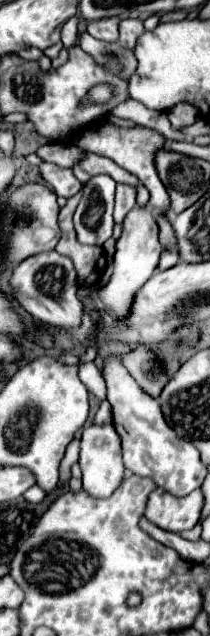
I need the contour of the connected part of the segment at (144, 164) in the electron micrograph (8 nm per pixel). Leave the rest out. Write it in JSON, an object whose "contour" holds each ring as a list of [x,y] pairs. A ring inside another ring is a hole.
{"contour":[[[110,122],[86,128],[78,138],[76,138],[76,146],[100,156],[106,156],[110,160],[114,160],[116,164],[120,164],[122,168],[130,170],[132,174],[136,174],[140,178],[140,182],[148,188],[150,192],[150,208],[160,210],[162,214],[166,214],[170,210],[170,198],[168,192],[164,188],[164,184],[160,182],[158,174],[156,174],[156,154],[164,148],[164,134],[160,134],[158,130],[146,128],[146,126],[132,126],[132,128],[124,128],[124,126],[116,126]]]}

